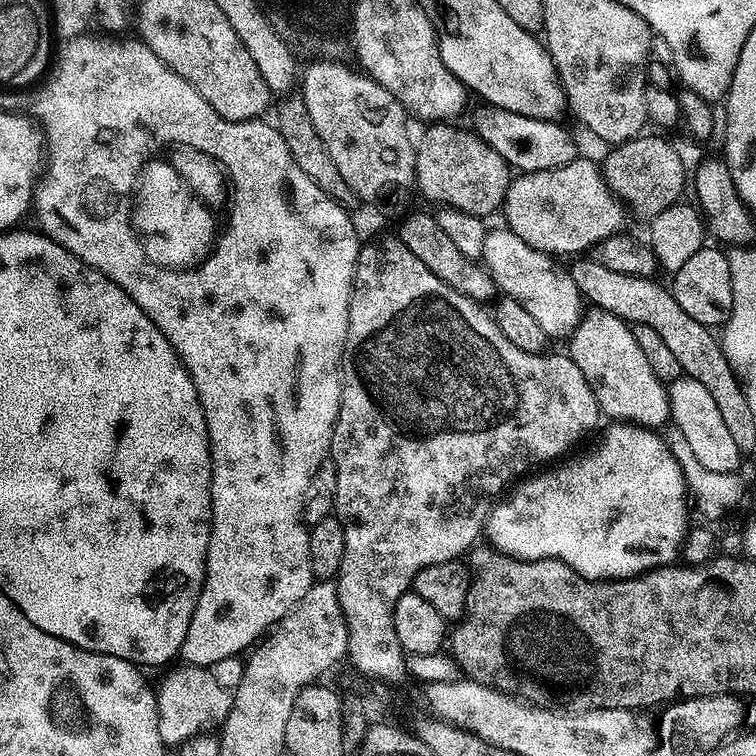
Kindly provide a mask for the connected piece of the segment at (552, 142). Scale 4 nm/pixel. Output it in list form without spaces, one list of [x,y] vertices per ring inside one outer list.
[[[484,104],[473,114],[470,128],[494,150],[498,150],[498,154],[502,154],[509,168],[523,174],[566,166],[571,160],[577,159],[576,144],[562,125],[554,120],[530,118],[505,108],[495,108],[493,104]]]

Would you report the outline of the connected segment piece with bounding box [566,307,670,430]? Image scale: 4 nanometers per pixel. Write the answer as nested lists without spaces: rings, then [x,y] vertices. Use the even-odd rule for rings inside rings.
[[[593,307],[589,311],[581,315],[579,323],[572,329],[572,341],[569,342],[566,352],[572,357],[578,370],[582,370],[586,382],[592,387],[601,413],[605,417],[612,416],[608,418],[618,422],[635,422],[653,430],[663,429],[663,424],[667,425],[670,420],[668,388],[665,381],[657,378],[654,370],[650,370],[650,362],[646,362],[646,354],[642,354],[642,346],[638,346],[629,323],[600,307]]]

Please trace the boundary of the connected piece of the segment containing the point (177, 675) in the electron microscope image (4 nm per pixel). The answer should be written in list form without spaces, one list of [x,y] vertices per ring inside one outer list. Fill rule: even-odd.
[[[181,664],[172,669],[162,680],[156,692],[156,705],[158,706],[158,734],[162,734],[165,746],[179,746],[192,739],[193,736],[203,733],[207,724],[223,722],[231,709],[233,693],[220,685],[213,669],[198,667],[196,665]]]

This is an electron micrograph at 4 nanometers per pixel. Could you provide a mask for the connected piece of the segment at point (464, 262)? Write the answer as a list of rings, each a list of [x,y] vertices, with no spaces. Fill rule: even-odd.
[[[410,213],[401,222],[398,235],[400,241],[410,250],[410,254],[414,254],[414,258],[418,258],[418,262],[422,262],[422,266],[429,268],[438,278],[442,278],[442,282],[446,282],[446,286],[458,290],[458,294],[477,302],[485,302],[484,300],[492,302],[497,299],[498,289],[488,269],[483,263],[467,257],[458,250],[457,244],[453,243],[453,239],[441,228],[433,213]]]

